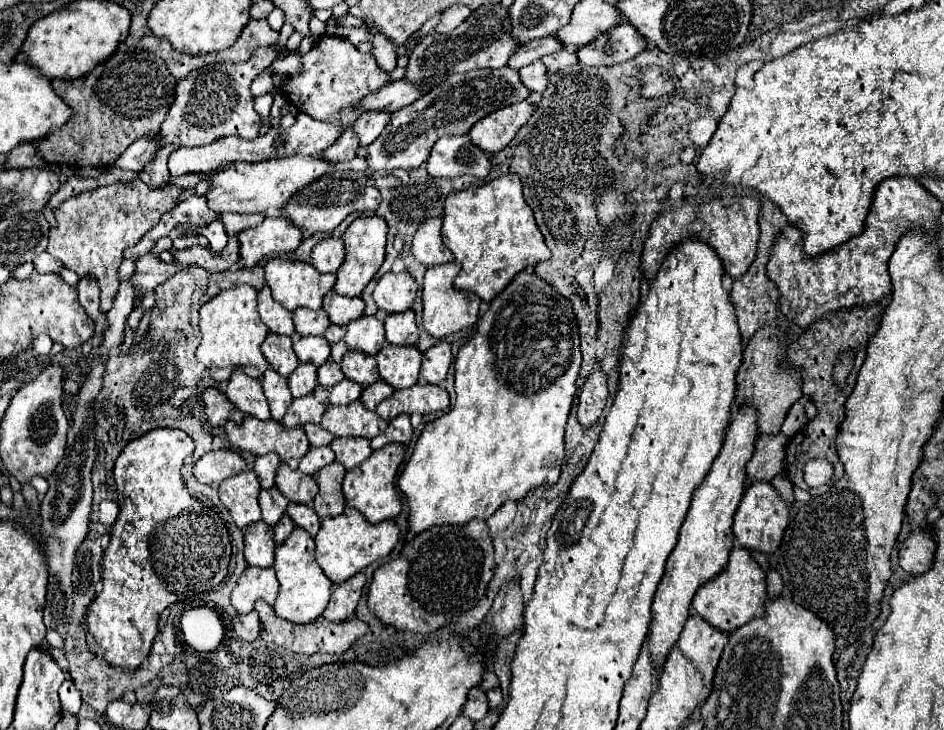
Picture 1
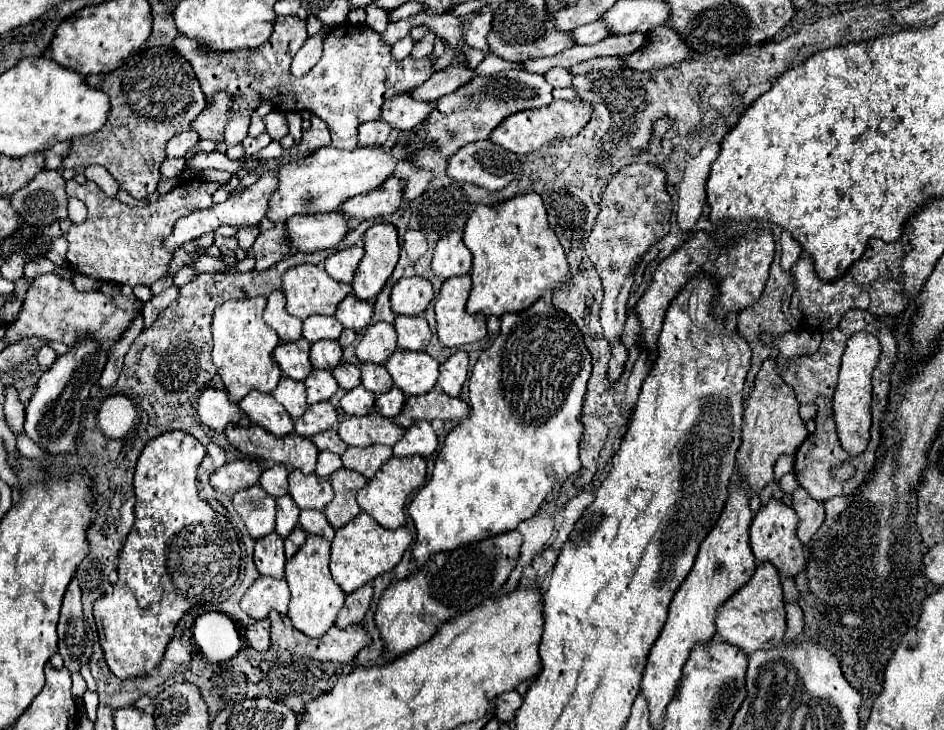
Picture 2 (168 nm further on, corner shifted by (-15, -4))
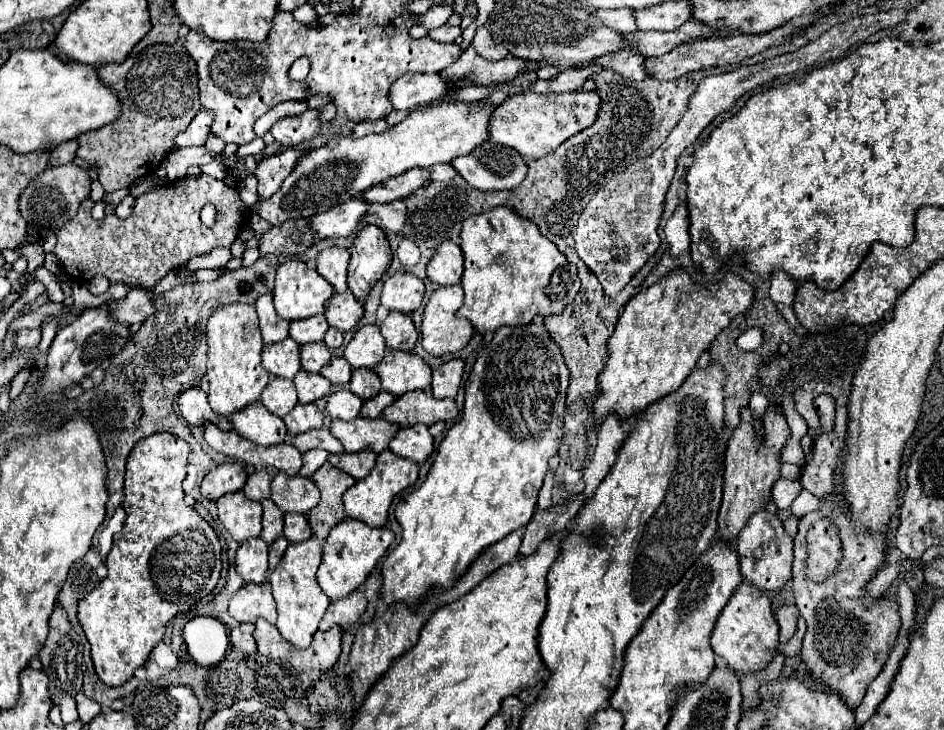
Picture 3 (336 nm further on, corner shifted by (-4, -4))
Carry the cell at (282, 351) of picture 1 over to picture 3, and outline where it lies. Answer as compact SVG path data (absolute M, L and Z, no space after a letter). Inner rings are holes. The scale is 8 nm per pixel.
M287 337L281 343L265 345L263 347L263 367L275 377L293 379L297 371L301 369L299 345L291 337Z

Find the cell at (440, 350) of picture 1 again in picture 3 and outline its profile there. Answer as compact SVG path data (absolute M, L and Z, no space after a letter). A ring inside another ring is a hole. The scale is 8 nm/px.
M455 357L455 359L449 359L447 363L443 363L441 367L433 369L433 397L435 399L455 399L457 395L457 389L461 385L461 377L463 377L463 359Z

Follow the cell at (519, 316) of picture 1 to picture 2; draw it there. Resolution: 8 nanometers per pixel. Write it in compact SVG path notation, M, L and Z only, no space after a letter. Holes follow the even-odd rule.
M540 299L538 303L534 303L532 307L528 307L522 313L506 313L502 317L502 329L500 335L496 337L496 341L478 357L468 385L470 385L470 415L456 425L448 437L446 443L436 459L434 471L432 471L432 479L416 493L416 497L412 499L412 503L408 505L408 515L412 517L414 525L416 525L416 543L412 547L412 559L416 563L416 567L420 569L428 557L432 557L434 553L442 553L442 551L454 551L456 547L464 547L482 539L488 539L492 535L500 535L500 533L508 533L512 529L518 527L518 523L534 517L538 513L540 503L554 491L554 487L558 487L562 481L566 481L572 473L580 471L580 457L578 457L578 443L584 431L584 425L580 421L582 415L582 403L584 403L584 395L586 395L586 383L590 379L590 353L584 347L584 339L578 331L578 327L572 323L572 319L568 315L564 315L562 311L558 311L548 299Z

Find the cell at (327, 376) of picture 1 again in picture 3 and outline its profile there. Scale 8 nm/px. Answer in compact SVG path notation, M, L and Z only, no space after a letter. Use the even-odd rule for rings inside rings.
M331 357L331 361L321 369L321 375L327 377L333 385L341 389L349 389L349 379L351 379L353 369L343 357Z

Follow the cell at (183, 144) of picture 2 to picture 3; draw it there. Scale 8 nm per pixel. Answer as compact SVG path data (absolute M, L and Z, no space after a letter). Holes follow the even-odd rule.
M201 109L201 111L193 117L193 123L189 123L189 127L187 127L183 133L177 135L173 149L203 145L205 139L209 137L209 125L211 125L211 121L213 121L213 113Z

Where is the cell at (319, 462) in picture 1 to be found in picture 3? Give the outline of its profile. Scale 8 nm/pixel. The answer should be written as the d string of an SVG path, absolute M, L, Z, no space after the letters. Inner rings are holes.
M311 449L311 451L303 453L303 467L301 467L299 475L303 475L303 477L311 477L311 475L313 475L325 461L327 461L327 451Z

